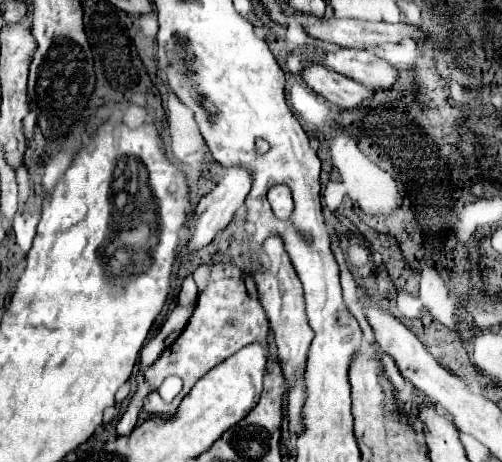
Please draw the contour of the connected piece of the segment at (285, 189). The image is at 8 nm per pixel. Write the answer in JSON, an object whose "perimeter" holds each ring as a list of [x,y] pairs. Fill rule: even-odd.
{"perimeter":[[[287,184],[271,186],[271,190],[267,192],[267,200],[271,204],[273,214],[279,220],[287,220],[293,214],[293,198],[291,198],[291,190]]]}

